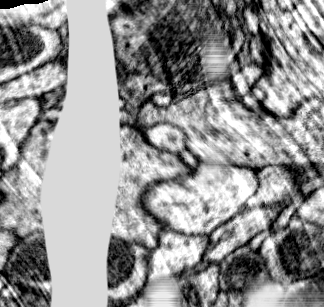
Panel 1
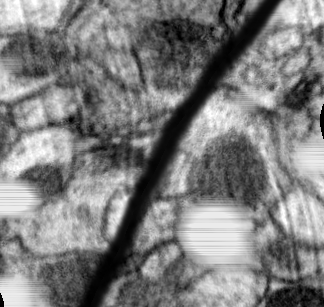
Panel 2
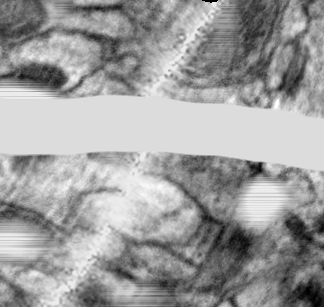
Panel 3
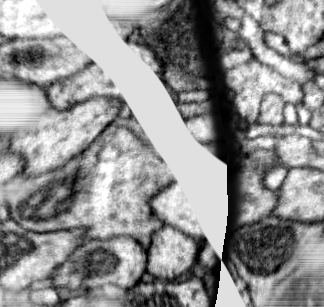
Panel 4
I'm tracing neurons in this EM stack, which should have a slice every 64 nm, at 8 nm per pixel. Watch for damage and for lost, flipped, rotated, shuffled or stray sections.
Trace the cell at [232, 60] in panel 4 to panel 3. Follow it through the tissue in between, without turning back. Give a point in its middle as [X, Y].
[251, 91]

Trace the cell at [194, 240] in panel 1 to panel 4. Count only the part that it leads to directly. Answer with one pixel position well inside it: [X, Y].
[170, 255]

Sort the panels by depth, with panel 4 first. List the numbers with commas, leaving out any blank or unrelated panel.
4, 1, 3, 2

